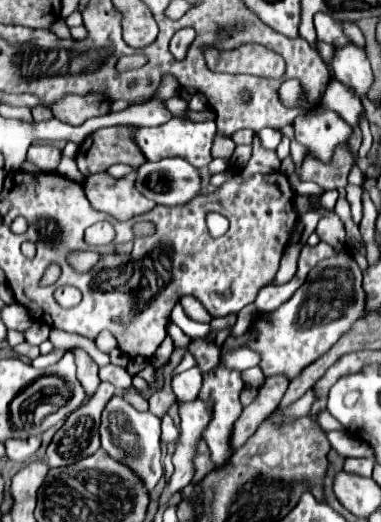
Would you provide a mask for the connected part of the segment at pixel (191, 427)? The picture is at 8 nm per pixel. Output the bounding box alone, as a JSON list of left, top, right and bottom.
[160,399,212,505]

